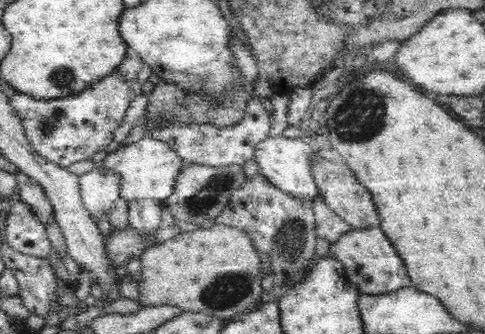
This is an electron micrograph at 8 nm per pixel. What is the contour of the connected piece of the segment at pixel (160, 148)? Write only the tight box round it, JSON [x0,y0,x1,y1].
[102,136,188,202]

